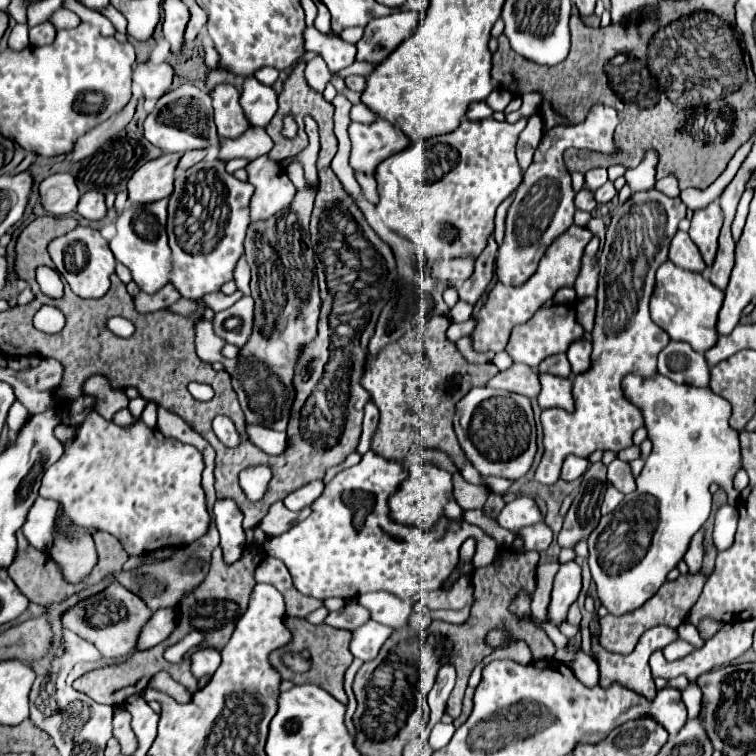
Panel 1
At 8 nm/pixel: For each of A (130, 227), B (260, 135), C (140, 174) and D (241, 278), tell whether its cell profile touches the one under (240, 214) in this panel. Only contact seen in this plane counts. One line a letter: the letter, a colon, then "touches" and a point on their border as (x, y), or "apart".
A: touches (168, 242)
B: touches (220, 159)
C: touches (173, 187)
D: touches (235, 266)

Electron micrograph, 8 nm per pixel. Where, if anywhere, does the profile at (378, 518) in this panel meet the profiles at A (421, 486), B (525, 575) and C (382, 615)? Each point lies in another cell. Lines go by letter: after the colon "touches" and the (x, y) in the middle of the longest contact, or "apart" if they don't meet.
A: touches (401, 523)
B: touches (484, 566)
C: touches (384, 591)

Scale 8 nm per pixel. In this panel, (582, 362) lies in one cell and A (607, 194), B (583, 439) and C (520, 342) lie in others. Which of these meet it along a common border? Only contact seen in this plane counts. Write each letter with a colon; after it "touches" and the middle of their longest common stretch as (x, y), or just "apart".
A: apart
B: touches (591, 362)
C: touches (574, 341)

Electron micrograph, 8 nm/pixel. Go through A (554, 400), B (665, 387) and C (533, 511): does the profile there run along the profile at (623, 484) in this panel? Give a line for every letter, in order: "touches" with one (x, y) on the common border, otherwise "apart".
A: apart
B: touches (635, 487)
C: apart

